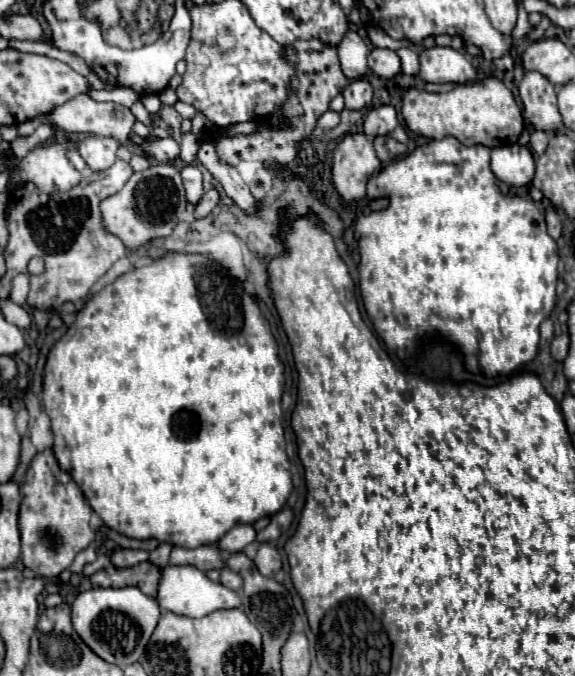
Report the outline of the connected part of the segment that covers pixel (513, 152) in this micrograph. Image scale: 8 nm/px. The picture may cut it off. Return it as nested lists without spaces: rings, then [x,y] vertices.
[[[518,144],[492,148],[492,172],[496,178],[510,186],[526,186],[534,178],[534,156],[528,148]]]

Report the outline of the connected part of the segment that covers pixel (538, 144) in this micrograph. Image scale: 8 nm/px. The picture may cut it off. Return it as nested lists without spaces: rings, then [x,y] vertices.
[[[534,130],[534,132],[530,134],[530,148],[532,148],[536,154],[542,154],[542,152],[546,150],[546,146],[548,146],[548,140],[550,140],[550,136],[548,136],[546,132]]]

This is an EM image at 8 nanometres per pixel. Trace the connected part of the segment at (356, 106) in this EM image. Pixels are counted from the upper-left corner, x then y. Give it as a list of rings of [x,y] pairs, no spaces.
[[[352,80],[342,94],[346,100],[346,108],[350,110],[364,110],[372,102],[372,86],[366,80]]]

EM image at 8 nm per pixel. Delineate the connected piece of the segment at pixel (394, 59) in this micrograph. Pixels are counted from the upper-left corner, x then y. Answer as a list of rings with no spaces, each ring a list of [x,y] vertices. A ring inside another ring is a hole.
[[[374,48],[368,54],[368,66],[380,78],[394,78],[400,72],[400,58],[394,50],[388,48]]]

